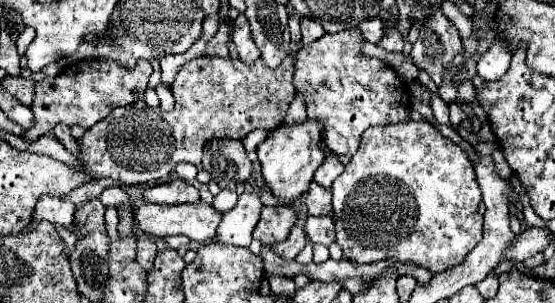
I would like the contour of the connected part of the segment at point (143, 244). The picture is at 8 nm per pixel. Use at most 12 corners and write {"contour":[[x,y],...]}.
{"contour":[[146,236],[138,238],[136,260],[146,272],[154,266],[156,244]]}

